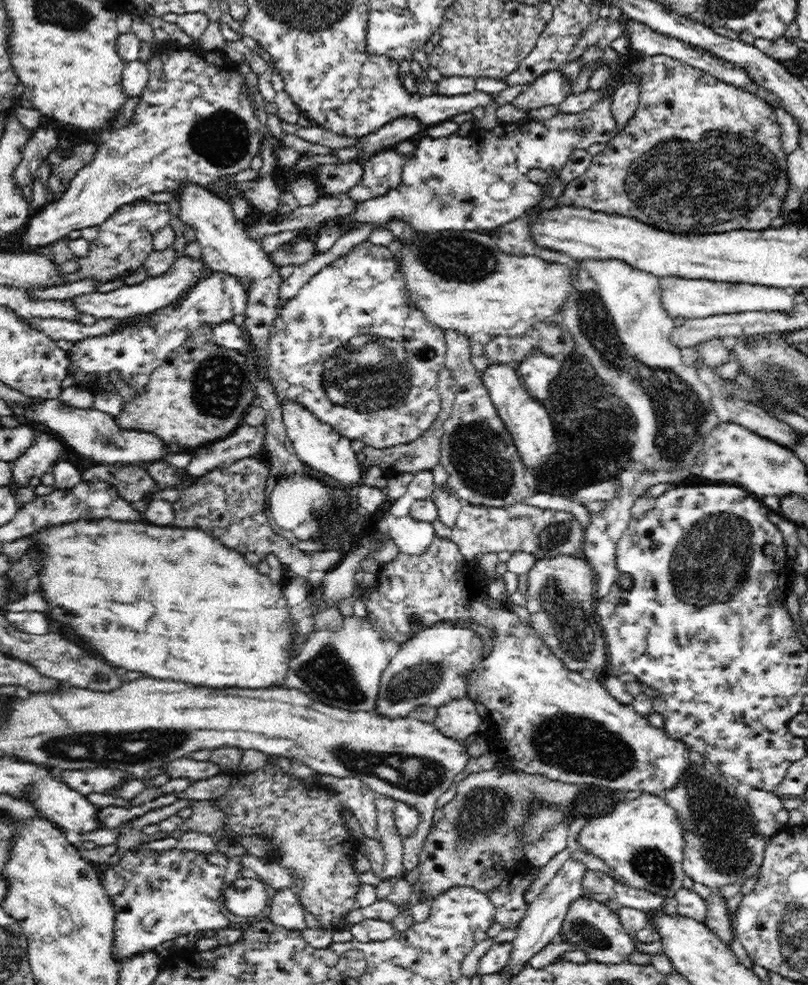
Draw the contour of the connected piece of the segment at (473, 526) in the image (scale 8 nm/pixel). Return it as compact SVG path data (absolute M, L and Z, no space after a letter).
M516 503L504 508L464 504L452 528L450 539L459 546L460 553L468 561L477 554L502 551L528 552L537 560L555 559L556 556L577 556L582 553L585 528L574 517L574 513L540 509L536 506Z

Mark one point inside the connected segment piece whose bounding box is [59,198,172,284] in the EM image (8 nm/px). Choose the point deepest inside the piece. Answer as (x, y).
(124, 241)

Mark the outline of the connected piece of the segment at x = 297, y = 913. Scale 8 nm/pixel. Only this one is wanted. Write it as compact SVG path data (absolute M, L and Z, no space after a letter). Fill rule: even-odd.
M290 888L277 891L270 904L268 917L275 925L292 930L306 929L306 909Z

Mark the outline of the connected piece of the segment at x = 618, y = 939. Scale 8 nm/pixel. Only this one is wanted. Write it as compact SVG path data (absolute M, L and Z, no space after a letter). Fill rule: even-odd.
M578 897L568 906L560 935L564 942L576 944L578 949L583 950L590 961L604 964L626 962L630 954L639 949L639 940L624 930L618 912L594 897Z

